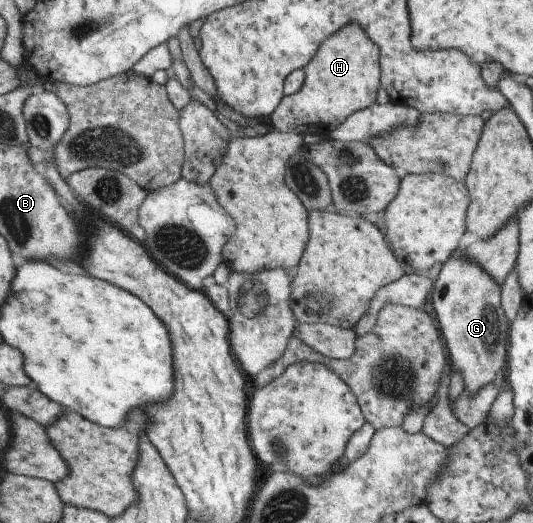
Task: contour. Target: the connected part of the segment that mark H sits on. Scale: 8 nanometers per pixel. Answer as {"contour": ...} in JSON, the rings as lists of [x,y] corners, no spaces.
{"contour":[[[349,24],[339,29],[335,35],[324,41],[320,51],[304,67],[306,80],[301,91],[284,96],[280,107],[272,113],[268,121],[280,132],[295,132],[302,135],[314,133],[320,134],[323,139],[329,137],[349,114],[375,104],[375,93],[380,87],[379,59],[380,49],[359,24]]]}

